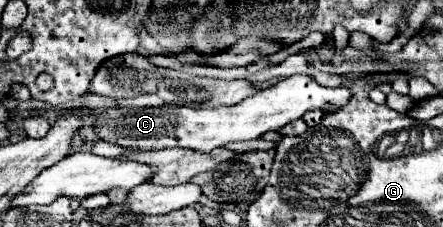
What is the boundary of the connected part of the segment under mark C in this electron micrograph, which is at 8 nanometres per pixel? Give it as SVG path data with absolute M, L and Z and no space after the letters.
M291 75L271 87L257 89L251 97L243 99L237 105L223 105L223 107L211 107L211 109L191 109L185 105L169 105L161 103L157 95L145 95L139 99L121 99L119 109L113 109L111 115L107 115L107 121L103 125L97 125L95 131L99 139L121 145L121 147L133 147L133 149L143 149L143 151L155 151L155 149L165 149L165 147L187 147L187 149L199 149L199 151L213 151L215 147L223 147L229 141L251 141L261 137L267 131L281 129L283 125L303 117L311 109L323 109L325 105L335 105L343 107L351 99L351 87L341 85L341 87L323 87L309 75Z

